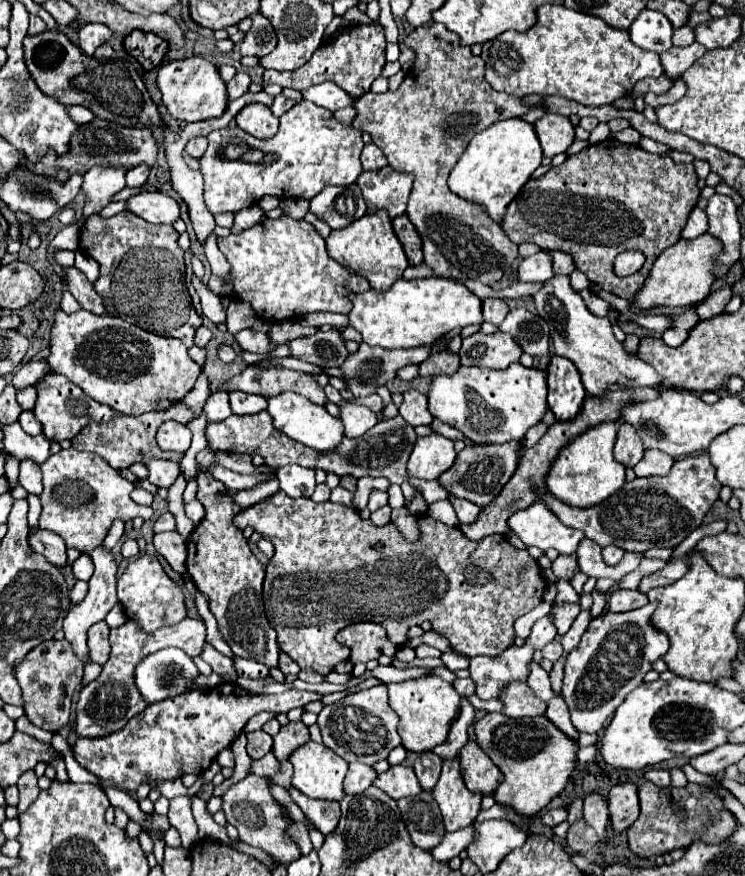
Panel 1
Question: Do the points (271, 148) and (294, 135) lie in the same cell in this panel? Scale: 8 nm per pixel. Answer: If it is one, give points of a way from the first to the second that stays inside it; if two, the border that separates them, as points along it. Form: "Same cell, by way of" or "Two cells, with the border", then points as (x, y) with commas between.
Same cell, by way of (282, 139)

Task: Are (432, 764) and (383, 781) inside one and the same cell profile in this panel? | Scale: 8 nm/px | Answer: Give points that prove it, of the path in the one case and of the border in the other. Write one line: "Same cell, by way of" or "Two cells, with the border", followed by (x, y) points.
Two cells, with the border (413, 767), (414, 773), (418, 778), (419, 788), (422, 788), (422, 792)

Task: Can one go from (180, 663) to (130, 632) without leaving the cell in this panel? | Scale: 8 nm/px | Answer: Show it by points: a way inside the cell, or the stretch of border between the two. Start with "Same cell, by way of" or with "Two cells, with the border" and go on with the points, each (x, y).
Two cells, with the border (149, 704), (138, 691), (135, 682), (137, 666), (146, 657), (151, 656), (152, 653), (168, 647), (186, 649), (187, 654), (192, 658)

